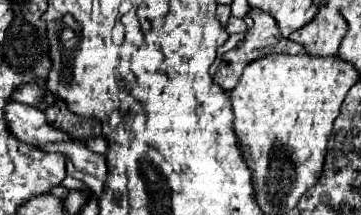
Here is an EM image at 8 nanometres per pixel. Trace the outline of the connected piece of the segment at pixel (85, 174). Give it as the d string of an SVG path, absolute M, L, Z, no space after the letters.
M65 141L45 147L47 151L59 151L67 157L67 175L83 181L93 195L101 197L105 179L107 179L107 163L105 155L91 153L83 141Z

